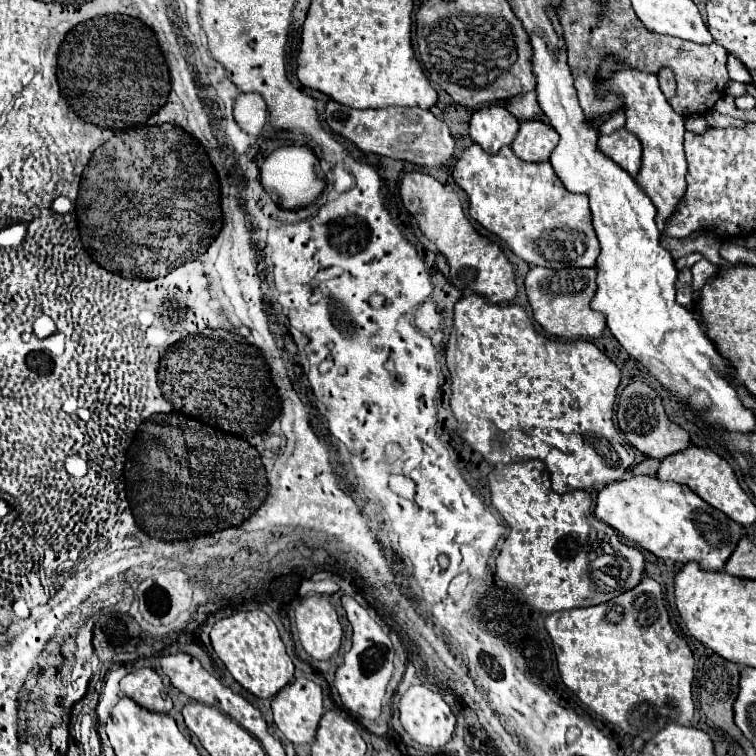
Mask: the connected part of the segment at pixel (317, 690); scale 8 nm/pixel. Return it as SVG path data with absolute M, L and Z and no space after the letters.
M297 677L271 699L271 711L273 711L273 719L279 727L279 731L291 743L295 743L295 745L313 743L315 735L317 735L319 719L323 715L323 691L315 681L311 681L307 677Z

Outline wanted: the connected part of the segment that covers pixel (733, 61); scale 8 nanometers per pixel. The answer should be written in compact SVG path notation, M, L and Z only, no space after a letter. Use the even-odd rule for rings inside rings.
M729 55L727 67L729 67L729 77L731 77L733 81L745 81L745 83L749 83L749 81L751 81L751 77L749 77L749 73L747 73L745 65L743 65L737 57Z

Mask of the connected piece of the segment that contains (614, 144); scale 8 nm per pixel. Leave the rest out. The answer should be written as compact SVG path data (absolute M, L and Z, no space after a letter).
M619 129L611 135L601 135L597 141L599 151L607 153L619 167L623 167L631 177L641 169L641 143L633 133Z

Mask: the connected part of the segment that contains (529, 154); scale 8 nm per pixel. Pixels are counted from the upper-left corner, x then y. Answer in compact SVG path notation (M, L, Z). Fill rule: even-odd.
M525 121L511 143L517 157L523 161L545 161L555 149L559 135L555 129L543 121Z

